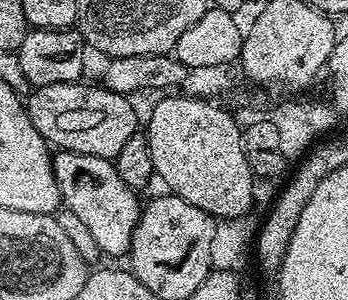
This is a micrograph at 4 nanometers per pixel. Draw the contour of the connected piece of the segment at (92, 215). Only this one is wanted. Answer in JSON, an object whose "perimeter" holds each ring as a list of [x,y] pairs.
{"perimeter":[[[57,151],[52,157],[54,178],[58,182],[63,207],[70,209],[89,228],[94,242],[98,242],[101,253],[107,256],[129,255],[132,235],[140,220],[141,201],[136,201],[137,193],[118,174],[115,163],[106,158],[90,154]]]}

